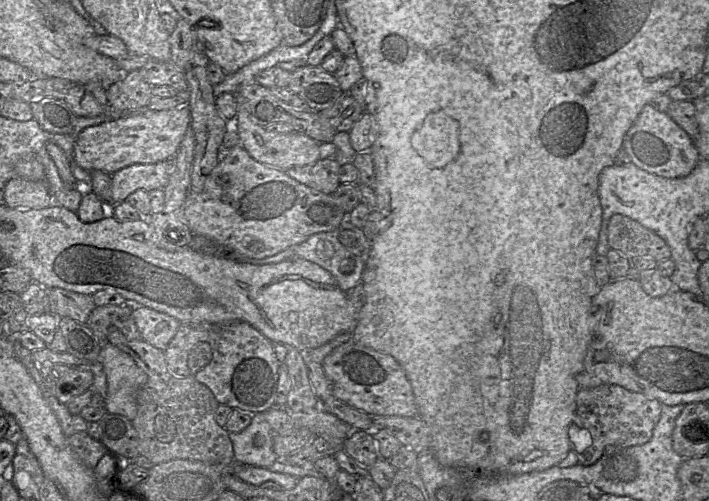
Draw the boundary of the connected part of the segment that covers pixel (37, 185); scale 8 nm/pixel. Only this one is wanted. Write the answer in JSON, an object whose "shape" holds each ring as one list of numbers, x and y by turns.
{"shape":[[13,178,7,182,3,190,5,205,12,209,40,210,56,204,44,180]]}

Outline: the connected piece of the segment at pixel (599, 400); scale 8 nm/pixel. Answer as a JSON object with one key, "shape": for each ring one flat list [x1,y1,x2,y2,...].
{"shape":[[611,384,580,389,577,402,578,415,575,424,588,430,592,436,592,444,584,451,580,445,576,446,576,452,581,453,585,467,594,466,603,457,649,442,660,420,663,405,656,399]]}

